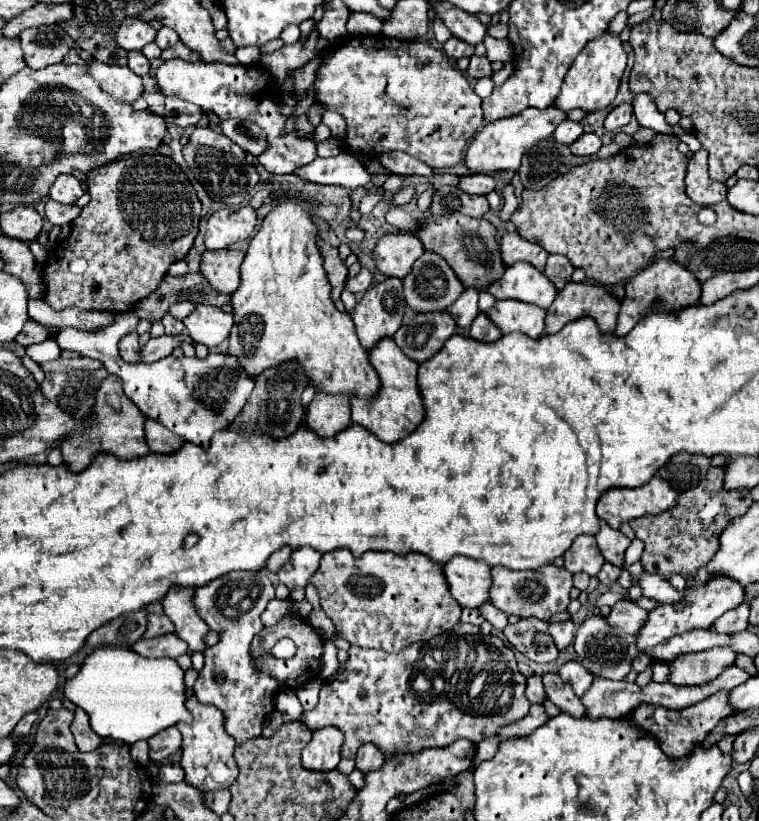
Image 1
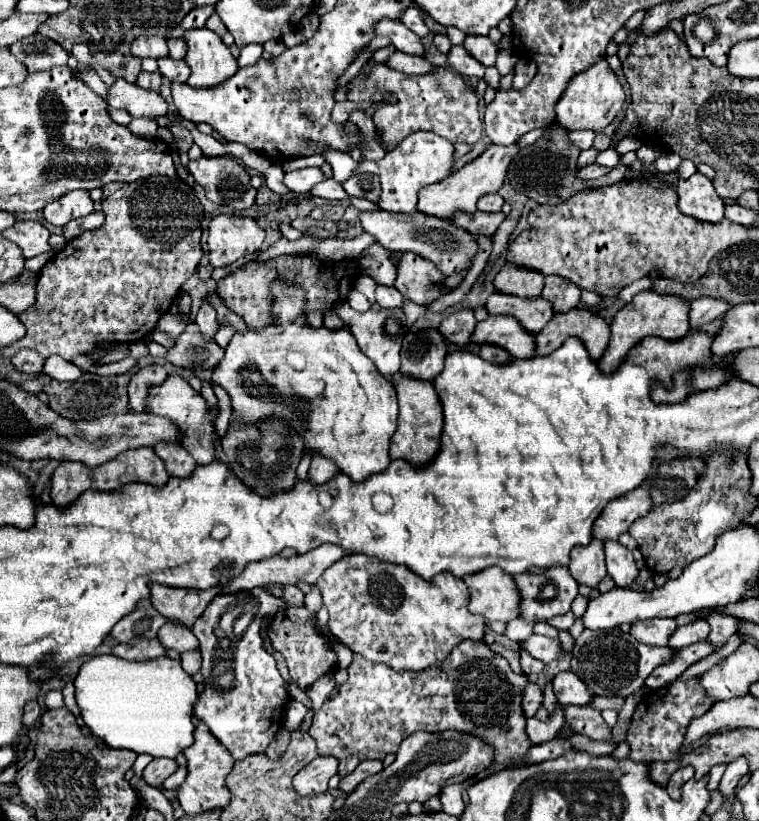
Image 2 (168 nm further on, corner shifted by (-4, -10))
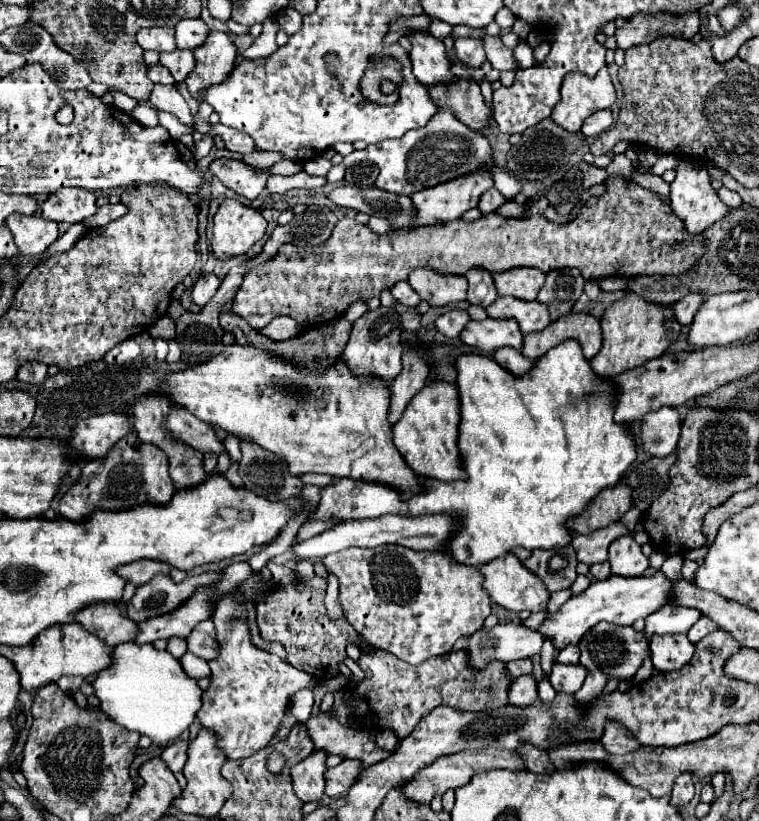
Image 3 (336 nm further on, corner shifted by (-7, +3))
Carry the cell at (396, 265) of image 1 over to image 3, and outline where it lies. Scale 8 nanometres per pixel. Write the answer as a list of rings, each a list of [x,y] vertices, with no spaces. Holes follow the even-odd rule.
[[[416,267],[410,271],[408,283],[422,299],[436,307],[466,299],[468,281],[464,275],[448,275],[430,267]]]

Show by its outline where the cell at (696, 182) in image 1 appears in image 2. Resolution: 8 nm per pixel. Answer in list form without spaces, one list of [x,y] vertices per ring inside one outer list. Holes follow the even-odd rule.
[[[693,174],[687,180],[679,180],[675,184],[675,192],[679,196],[677,206],[685,216],[697,218],[699,222],[717,224],[723,220],[723,198],[717,196],[711,180],[703,174]]]

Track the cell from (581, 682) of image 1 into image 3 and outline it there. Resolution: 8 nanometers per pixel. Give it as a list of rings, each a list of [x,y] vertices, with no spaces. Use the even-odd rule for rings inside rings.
[[[554,663],[552,673],[550,673],[550,683],[556,691],[562,693],[576,693],[582,683],[586,681],[588,671],[582,669],[582,665],[564,665],[564,663]]]

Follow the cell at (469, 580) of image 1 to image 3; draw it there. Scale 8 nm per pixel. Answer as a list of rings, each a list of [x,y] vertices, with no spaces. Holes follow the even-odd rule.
[[[506,553],[502,557],[492,559],[490,563],[480,567],[480,573],[484,575],[484,589],[488,591],[490,599],[500,605],[506,607],[510,611],[544,611],[546,609],[546,601],[550,597],[550,593],[544,589],[542,581],[538,581],[538,577],[534,577],[530,571],[524,569],[524,565],[520,563],[520,559],[514,553]]]

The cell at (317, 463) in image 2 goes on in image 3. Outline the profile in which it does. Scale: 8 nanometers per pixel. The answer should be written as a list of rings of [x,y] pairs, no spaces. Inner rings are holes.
[[[306,473],[306,475],[302,475],[302,481],[316,485],[316,487],[326,487],[332,483],[332,477],[330,475],[318,475],[318,473]]]

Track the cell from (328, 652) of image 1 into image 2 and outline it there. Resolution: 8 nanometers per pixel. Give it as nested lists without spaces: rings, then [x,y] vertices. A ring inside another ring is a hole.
[[[329,674],[329,676],[323,676],[321,680],[315,681],[306,690],[310,700],[313,700],[313,710],[319,710],[323,706],[323,702],[329,698],[333,688],[335,688],[335,680],[333,680],[333,674]]]

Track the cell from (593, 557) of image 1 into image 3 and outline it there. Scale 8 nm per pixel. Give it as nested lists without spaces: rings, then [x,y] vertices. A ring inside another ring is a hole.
[[[618,521],[614,525],[608,525],[606,529],[596,529],[590,535],[576,535],[572,539],[572,547],[578,555],[580,563],[586,565],[594,565],[594,563],[602,563],[608,559],[608,547],[614,539],[618,539],[620,535],[628,535],[630,531]]]

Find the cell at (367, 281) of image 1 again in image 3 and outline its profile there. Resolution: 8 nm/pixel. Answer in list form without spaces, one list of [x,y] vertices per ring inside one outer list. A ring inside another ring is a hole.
[[[398,281],[398,285],[394,285],[394,287],[390,289],[390,293],[392,293],[392,297],[394,297],[398,303],[408,305],[408,307],[416,307],[416,305],[420,303],[418,293],[408,285],[408,281]]]

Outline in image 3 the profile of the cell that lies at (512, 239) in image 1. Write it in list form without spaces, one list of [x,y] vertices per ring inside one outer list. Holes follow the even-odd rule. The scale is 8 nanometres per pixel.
[[[514,267],[502,273],[494,273],[498,295],[512,295],[518,299],[534,301],[544,285],[544,273],[534,267]]]

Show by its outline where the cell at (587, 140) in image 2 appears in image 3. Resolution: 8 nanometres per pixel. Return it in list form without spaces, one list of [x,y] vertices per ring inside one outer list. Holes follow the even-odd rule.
[[[610,109],[598,111],[598,113],[590,115],[590,117],[584,121],[582,133],[584,133],[586,137],[596,137],[596,135],[600,135],[602,131],[606,131],[610,125],[612,125],[612,113],[610,113]]]

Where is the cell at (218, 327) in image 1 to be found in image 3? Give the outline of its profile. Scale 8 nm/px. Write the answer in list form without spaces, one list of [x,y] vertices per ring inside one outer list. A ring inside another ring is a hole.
[[[204,273],[196,285],[194,285],[194,291],[192,291],[192,299],[198,307],[204,307],[212,297],[214,293],[218,291],[220,287],[220,279],[214,275],[214,273]]]

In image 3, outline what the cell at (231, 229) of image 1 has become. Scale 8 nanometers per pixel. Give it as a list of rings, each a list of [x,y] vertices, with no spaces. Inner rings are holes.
[[[224,199],[214,215],[212,253],[216,259],[228,259],[246,253],[266,233],[264,215],[236,199]]]

